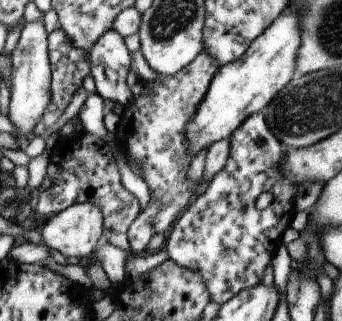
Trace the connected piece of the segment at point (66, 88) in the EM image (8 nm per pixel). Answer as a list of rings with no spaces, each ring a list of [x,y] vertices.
[[[61,28],[48,36],[48,62],[50,65],[50,102],[63,111],[83,79],[90,75],[87,52],[72,46]]]

